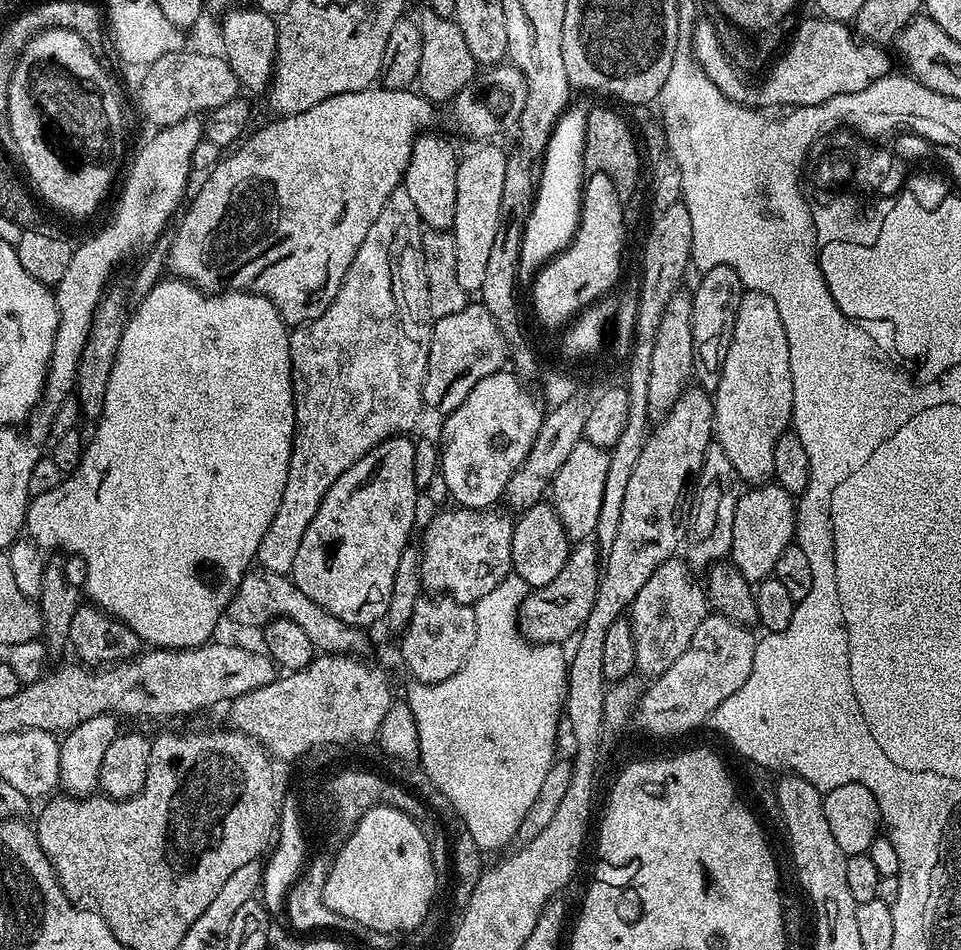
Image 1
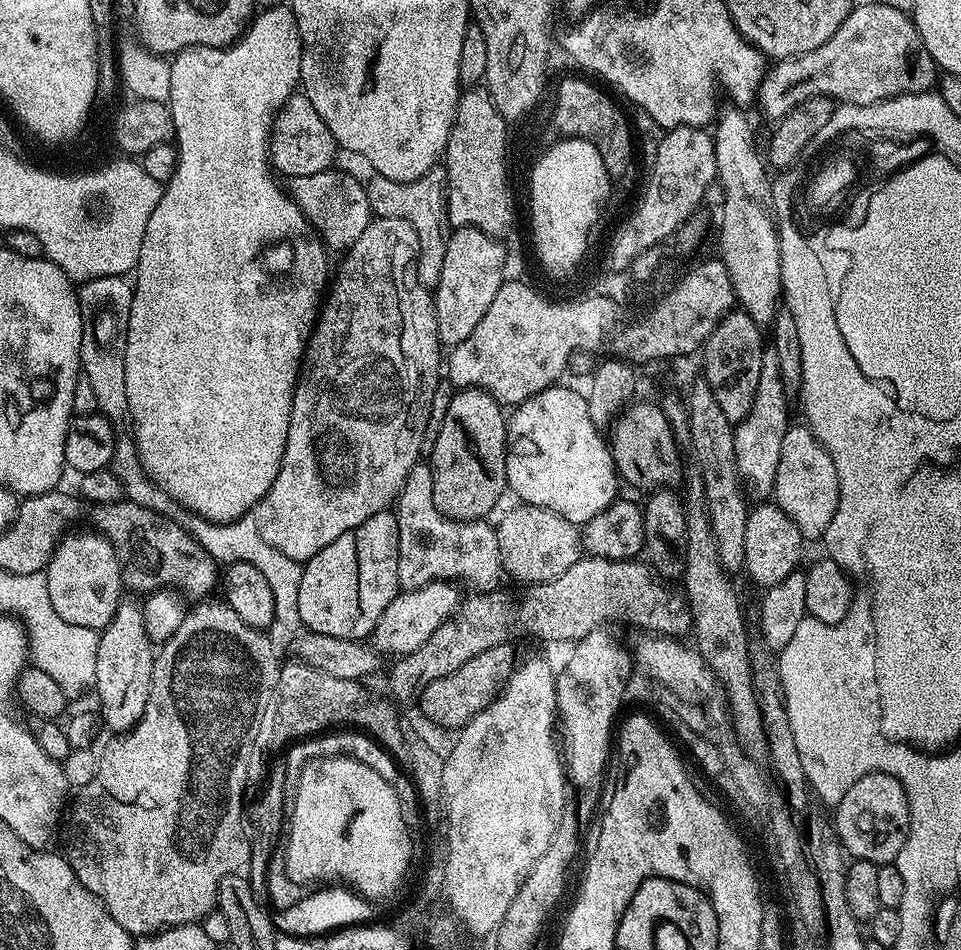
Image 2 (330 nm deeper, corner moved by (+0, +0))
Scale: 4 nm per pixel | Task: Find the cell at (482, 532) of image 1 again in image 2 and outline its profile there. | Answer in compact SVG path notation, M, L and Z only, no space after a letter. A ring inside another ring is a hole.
M520 502L515 506L494 524L505 573L513 572L518 579L528 580L529 585L545 584L558 578L558 574L566 574L574 562L582 559L582 536L577 525L533 504Z

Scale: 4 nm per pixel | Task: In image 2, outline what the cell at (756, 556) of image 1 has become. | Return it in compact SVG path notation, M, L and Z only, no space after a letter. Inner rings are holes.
M793 423L782 438L782 454L778 454L778 474L774 503L798 526L805 541L819 541L830 526L840 501L838 474L830 454L819 437L803 423ZM801 424L801 425L800 425Z

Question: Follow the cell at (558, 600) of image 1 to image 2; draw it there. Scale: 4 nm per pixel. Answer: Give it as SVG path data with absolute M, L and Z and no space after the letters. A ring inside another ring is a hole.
M505 642L490 646L490 650L482 650L482 654L474 654L474 658L458 666L458 670L424 685L418 701L420 700L420 708L424 711L425 718L433 720L440 728L459 730L483 708L490 706L490 702L500 695L500 690L514 667L510 644Z

